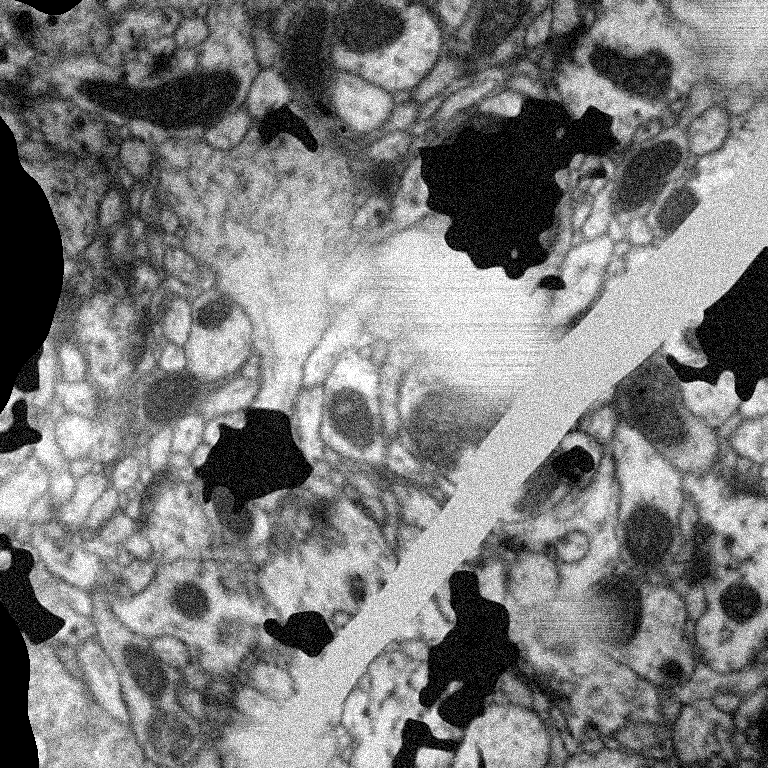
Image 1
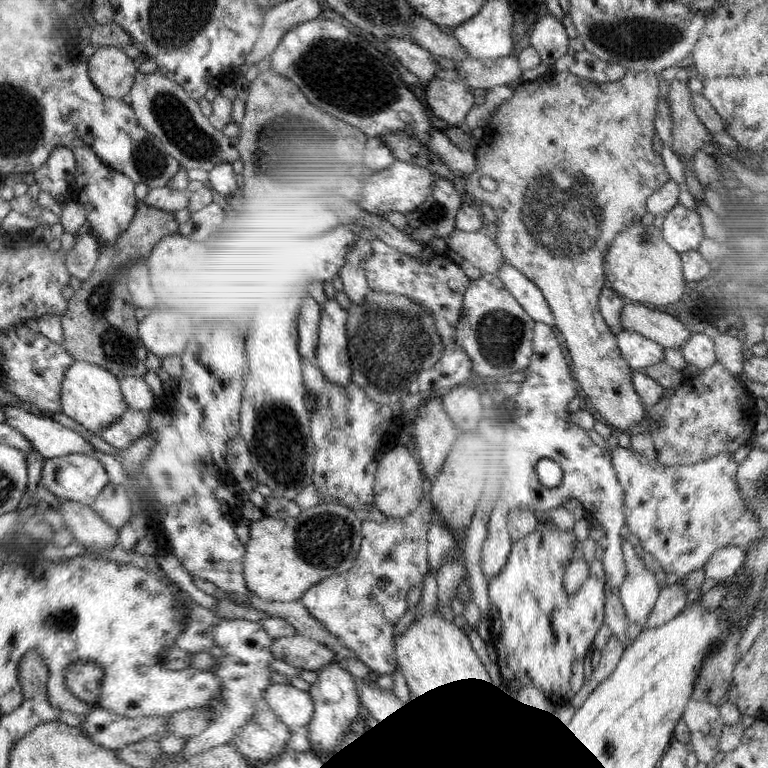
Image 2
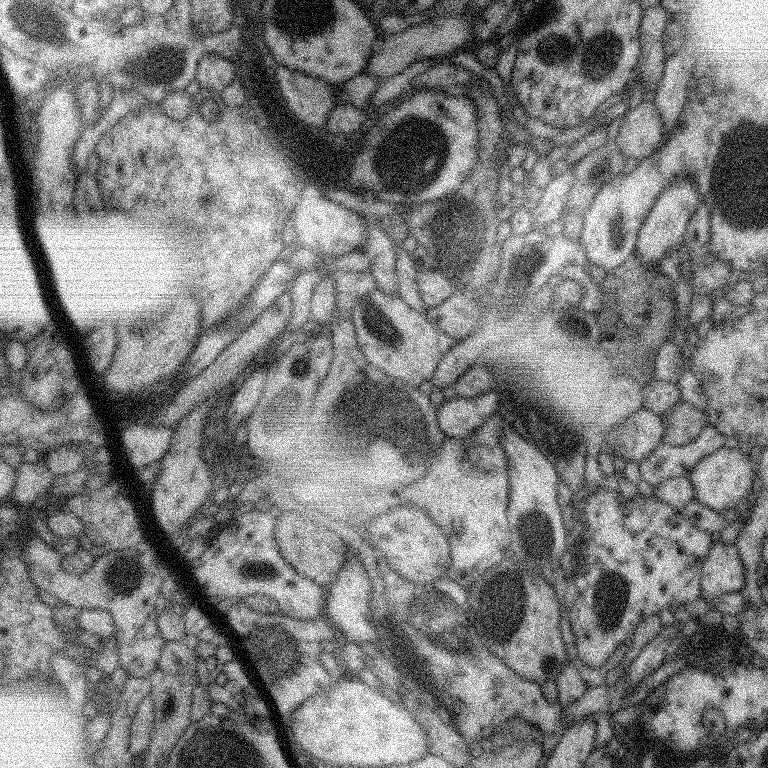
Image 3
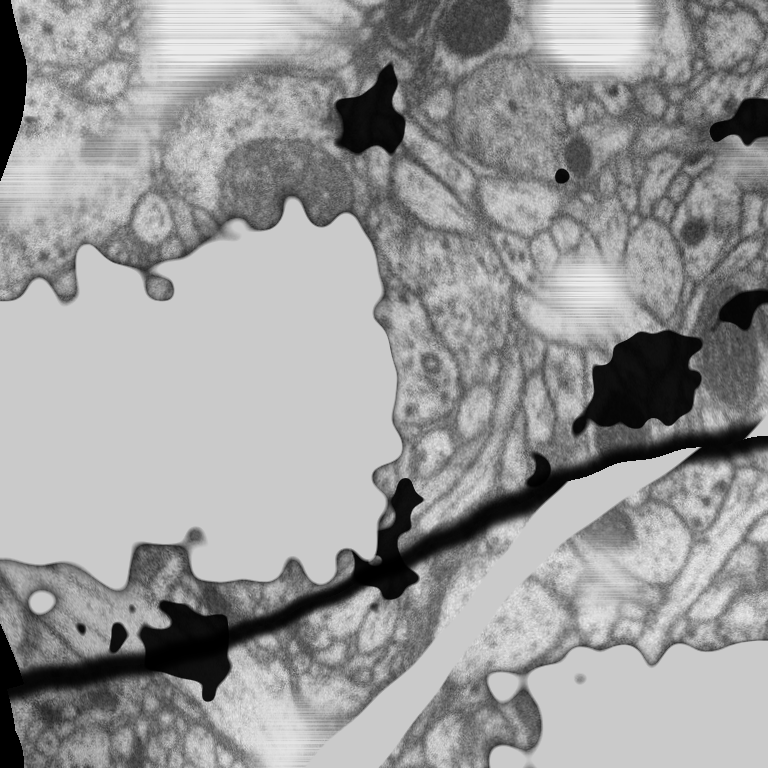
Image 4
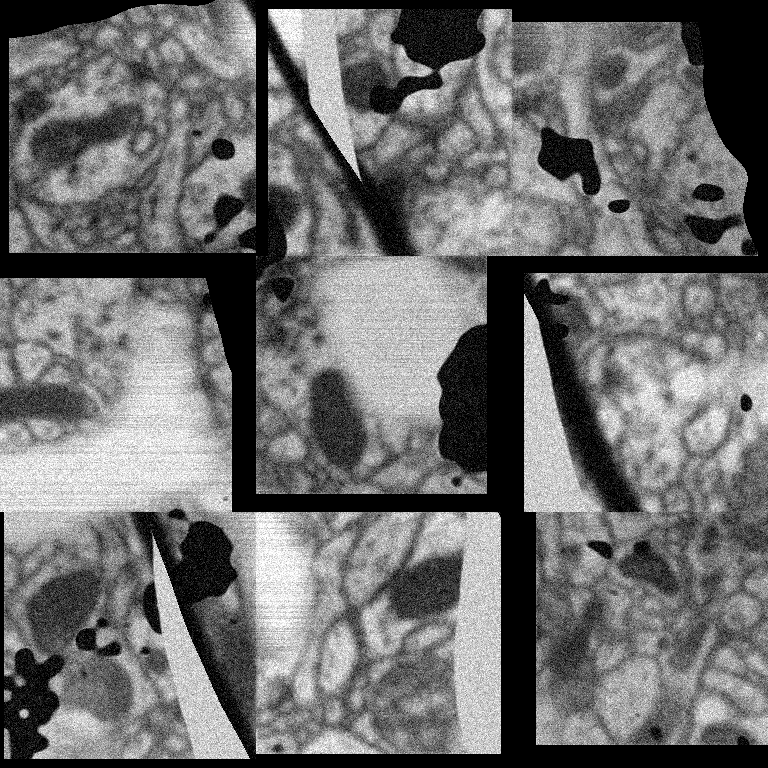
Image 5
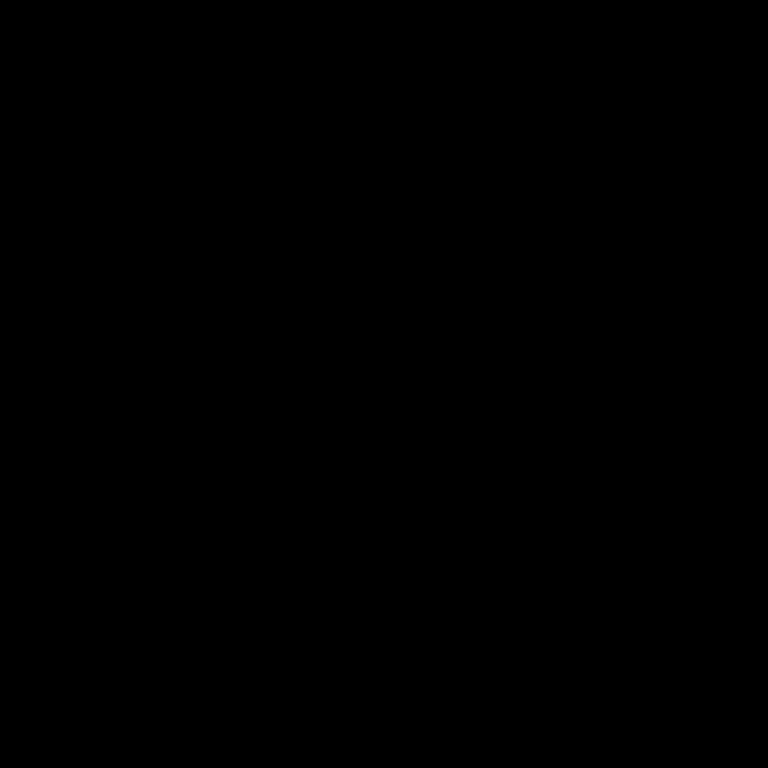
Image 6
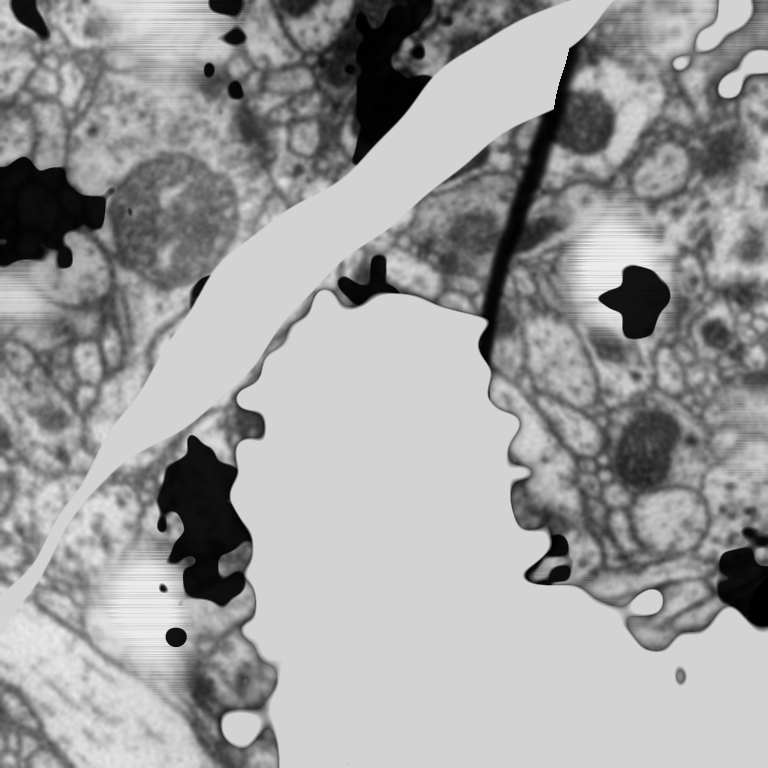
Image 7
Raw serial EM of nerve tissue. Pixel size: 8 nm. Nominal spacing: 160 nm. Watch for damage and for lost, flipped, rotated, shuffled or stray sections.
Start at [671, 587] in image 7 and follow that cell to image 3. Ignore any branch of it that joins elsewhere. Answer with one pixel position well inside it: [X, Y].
[721, 574]

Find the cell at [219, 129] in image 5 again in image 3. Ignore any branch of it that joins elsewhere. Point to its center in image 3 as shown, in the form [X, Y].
[461, 233]

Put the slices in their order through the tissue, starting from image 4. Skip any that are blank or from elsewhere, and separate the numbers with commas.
4, 7, 2, 1, 3, 5

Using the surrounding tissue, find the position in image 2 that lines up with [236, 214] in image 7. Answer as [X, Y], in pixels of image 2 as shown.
[507, 194]

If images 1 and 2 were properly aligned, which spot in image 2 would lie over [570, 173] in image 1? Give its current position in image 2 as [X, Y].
[246, 108]

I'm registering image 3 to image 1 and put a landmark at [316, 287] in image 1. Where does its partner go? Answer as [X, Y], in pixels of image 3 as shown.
[270, 262]

